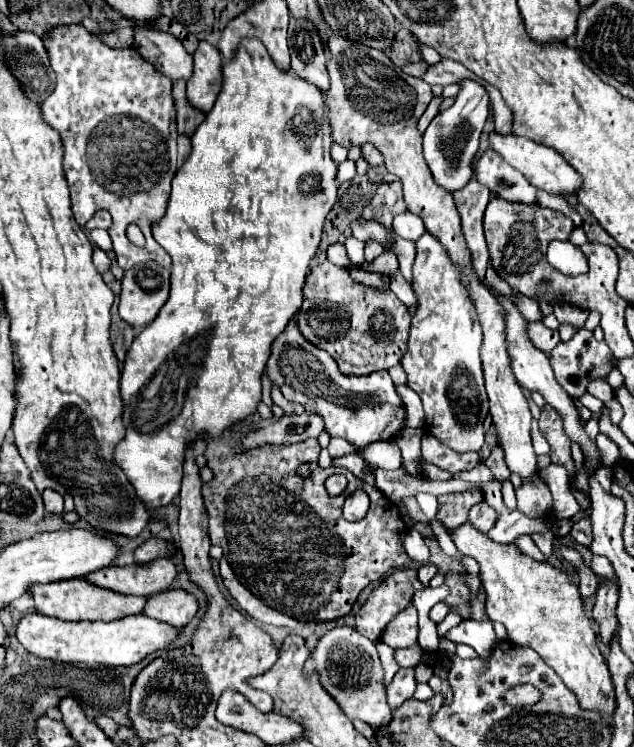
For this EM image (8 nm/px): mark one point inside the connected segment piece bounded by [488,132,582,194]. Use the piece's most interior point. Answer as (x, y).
(543, 166)

